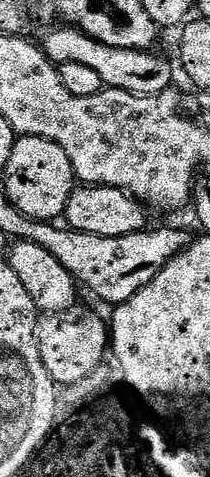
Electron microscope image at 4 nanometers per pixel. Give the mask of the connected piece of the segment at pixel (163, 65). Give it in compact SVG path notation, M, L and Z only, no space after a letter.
M58 27L46 37L46 45L44 44L44 52L55 65L60 66L64 63L85 63L87 67L92 67L102 80L103 86L112 89L123 89L129 93L140 93L149 95L152 93L164 93L171 88L170 84L174 81L174 69L176 73L176 65L173 60L169 61L166 57L157 57L157 52L147 51L141 53L135 49L113 49L99 41L93 41L86 33L82 33L79 29L73 27Z

